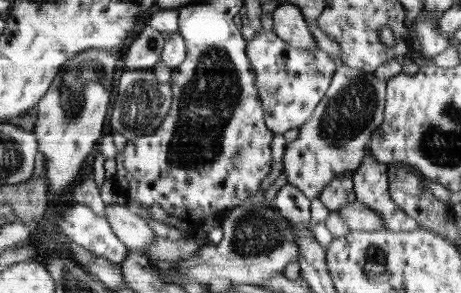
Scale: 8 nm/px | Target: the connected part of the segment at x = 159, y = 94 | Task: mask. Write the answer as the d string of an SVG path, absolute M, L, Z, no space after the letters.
M152 70L124 71L116 86L116 100L110 114L112 134L122 134L127 140L134 140L138 136L149 136L162 125L172 101L171 85L160 83Z

